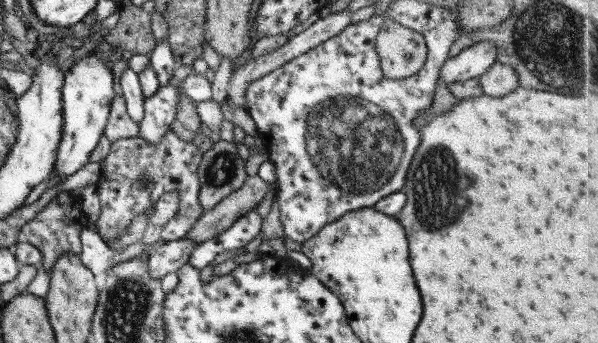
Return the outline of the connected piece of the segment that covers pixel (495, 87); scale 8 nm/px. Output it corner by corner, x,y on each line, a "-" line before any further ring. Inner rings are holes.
500,62
493,64
487,72
477,78
482,94
489,97
503,97
518,86
518,78
510,66

